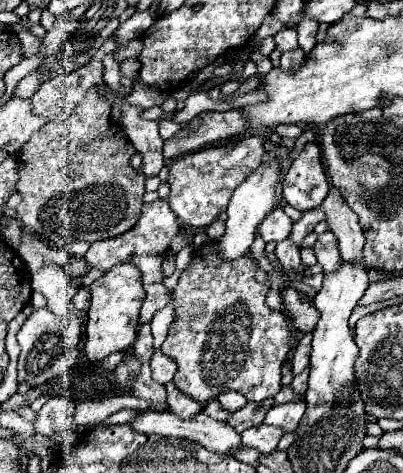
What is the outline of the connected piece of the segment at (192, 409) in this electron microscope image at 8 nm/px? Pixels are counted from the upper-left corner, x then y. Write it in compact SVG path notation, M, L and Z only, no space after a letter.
M168 383L166 391L168 391L168 397L166 397L168 407L180 419L192 419L194 415L198 415L202 411L202 403L196 403L194 399L188 399L188 395L184 395L182 391L178 391L174 387L174 383Z

